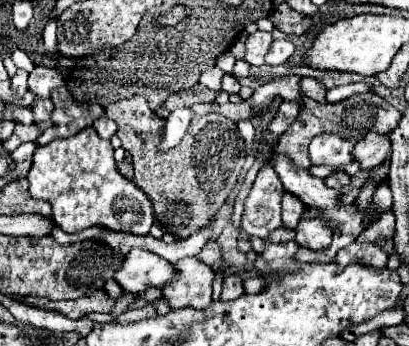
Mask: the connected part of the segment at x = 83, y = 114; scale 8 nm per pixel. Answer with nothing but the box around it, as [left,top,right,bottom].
[35,86,103,144]

